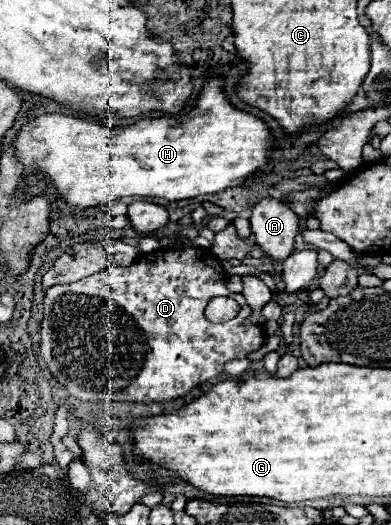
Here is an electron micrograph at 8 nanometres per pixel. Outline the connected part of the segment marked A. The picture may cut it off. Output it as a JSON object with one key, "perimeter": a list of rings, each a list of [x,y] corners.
{"perimeter":[[[262,198],[250,216],[254,242],[262,252],[282,262],[294,252],[294,238],[298,236],[298,216],[288,206],[274,198]]]}

